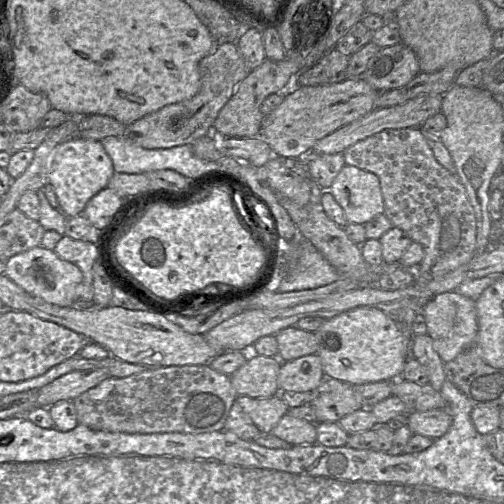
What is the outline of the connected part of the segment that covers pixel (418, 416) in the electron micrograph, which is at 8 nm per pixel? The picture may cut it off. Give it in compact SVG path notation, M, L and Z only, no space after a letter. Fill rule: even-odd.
M448 409L412 411L406 419L406 425L413 434L419 434L436 440L451 427L453 418Z

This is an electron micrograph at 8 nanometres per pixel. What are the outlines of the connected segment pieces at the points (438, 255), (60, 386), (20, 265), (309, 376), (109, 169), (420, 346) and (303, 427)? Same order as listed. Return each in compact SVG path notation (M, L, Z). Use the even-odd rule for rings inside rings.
M420 128L385 129L350 146L344 152L344 158L346 165L355 166L362 170L372 172L378 176L384 200L384 214L388 217L394 227L401 229L412 239L413 242L420 243L423 246L425 256L422 262L417 266L417 281L430 281L442 277L461 265L468 263L477 254L476 219L474 209L469 202L465 187L457 177L457 169L456 175L453 175L437 162Z
M102 369L71 371L38 389L37 406L48 408L62 400L72 401L108 378Z
M42 245L13 255L5 262L4 275L27 293L61 307L71 307L77 301L77 286L83 279L81 270L60 258L54 250Z
M306 355L282 362L278 374L280 392L312 392L325 378L319 355Z
M74 138L54 149L48 182L57 196L59 209L66 217L73 217L81 214L88 201L107 187L114 173L112 160L100 141Z
M427 334L411 337L411 357L414 357L428 372L429 384L438 392L446 380L444 362L433 348L433 341Z
M288 413L280 419L270 433L292 446L317 442L316 424L295 418Z

